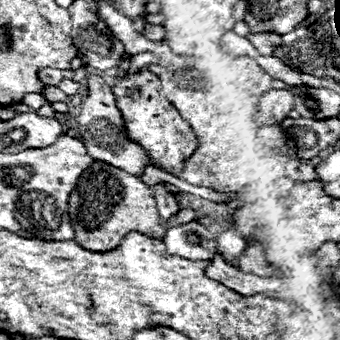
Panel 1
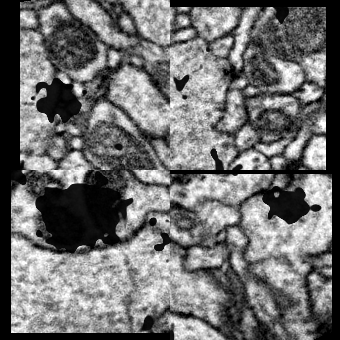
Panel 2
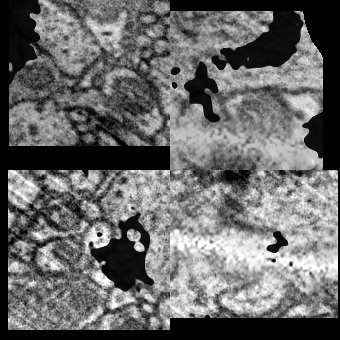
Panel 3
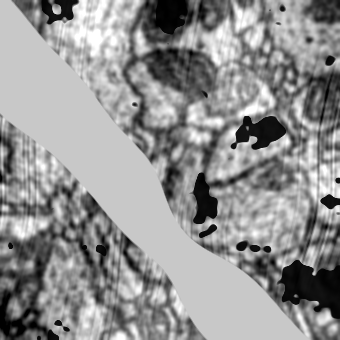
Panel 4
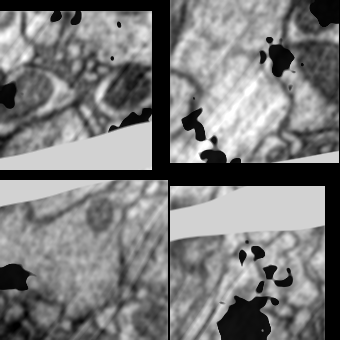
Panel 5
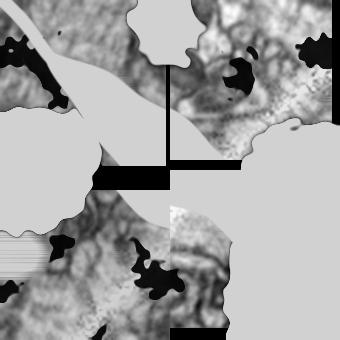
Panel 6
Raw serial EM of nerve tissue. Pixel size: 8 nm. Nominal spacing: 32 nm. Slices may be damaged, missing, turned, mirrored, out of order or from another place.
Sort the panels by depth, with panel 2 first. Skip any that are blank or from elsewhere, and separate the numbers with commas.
2, 6, 4, 5, 3, 1

